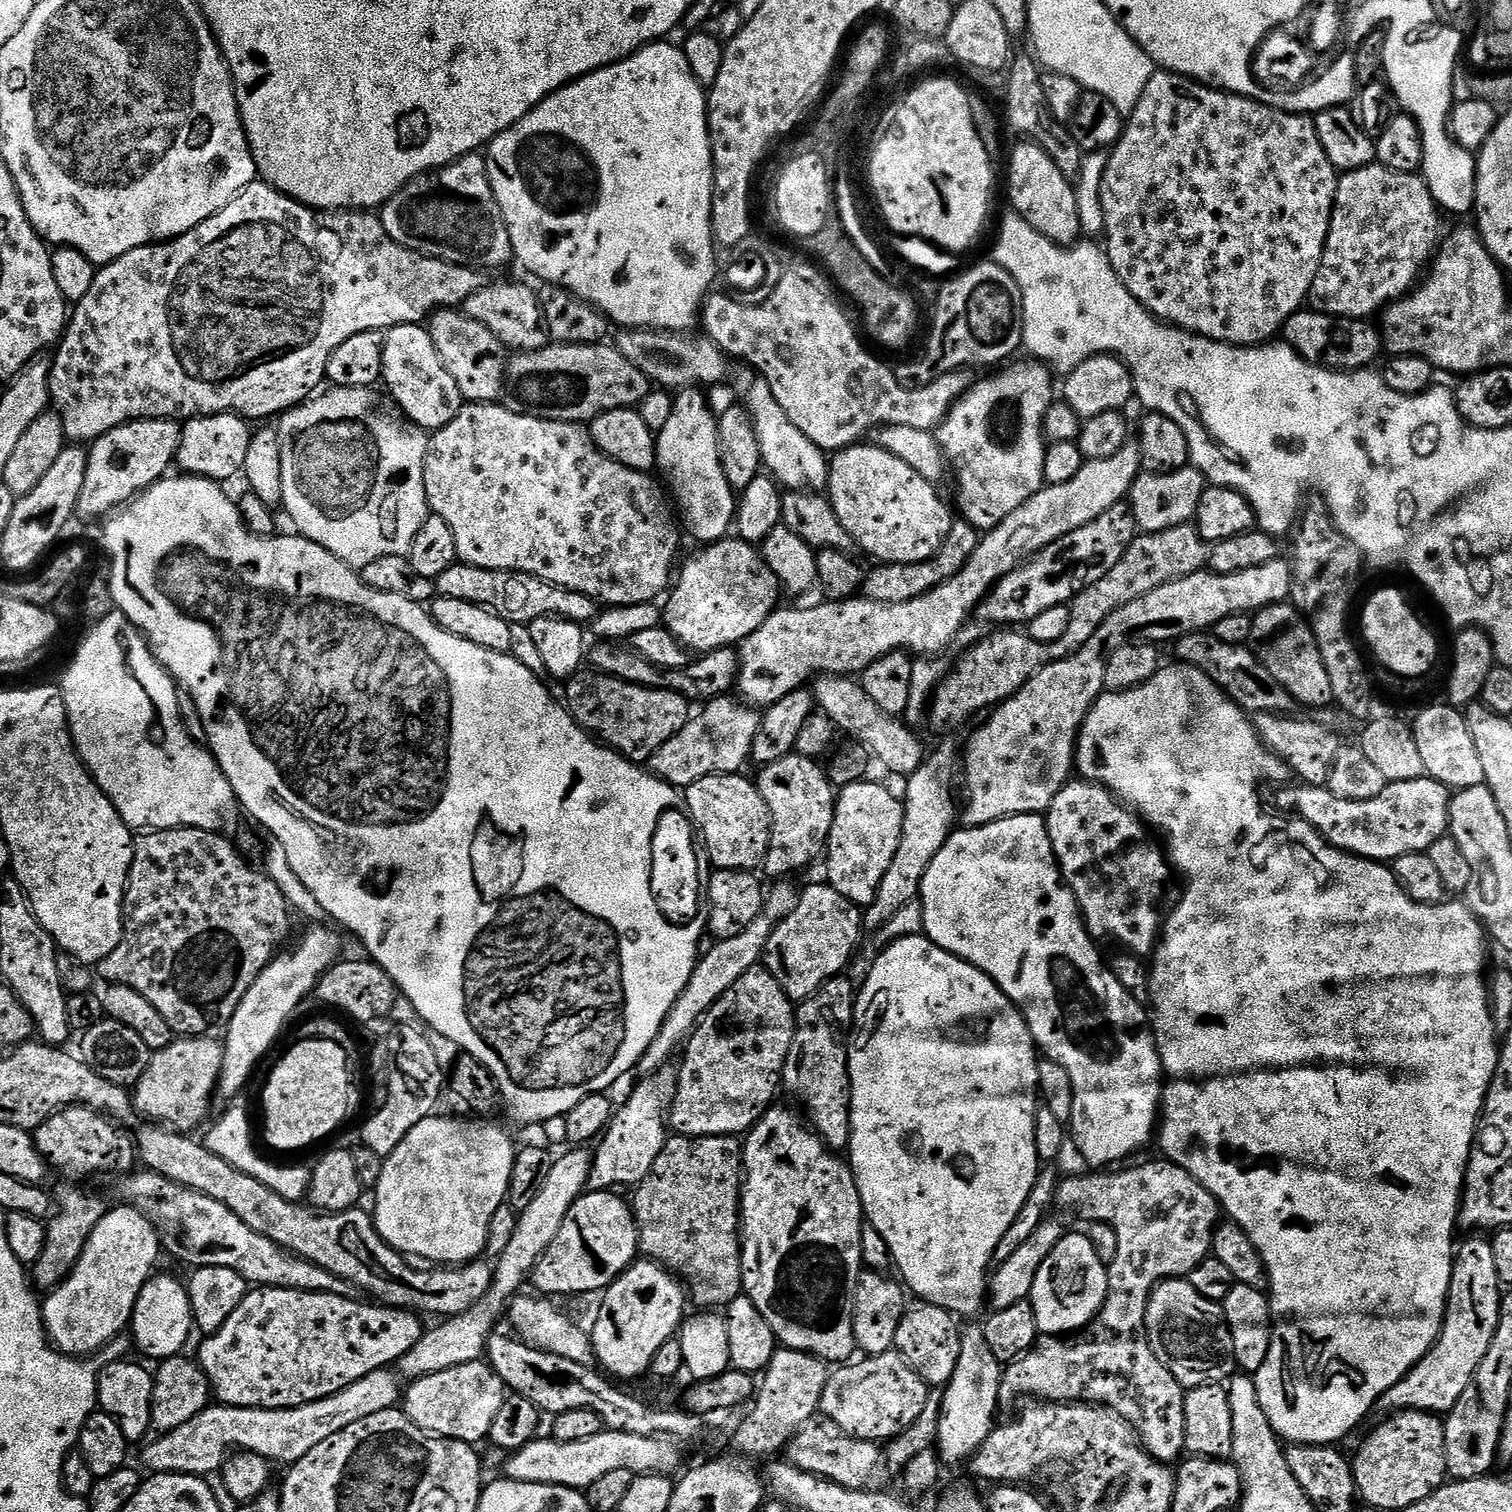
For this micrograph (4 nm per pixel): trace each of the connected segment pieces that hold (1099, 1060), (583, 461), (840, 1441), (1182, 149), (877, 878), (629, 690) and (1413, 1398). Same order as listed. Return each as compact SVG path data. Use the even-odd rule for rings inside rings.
M1040 814L1031 816L1007 816L1004 820L995 820L981 828L953 831L948 840L934 854L934 862L926 870L922 878L922 886L918 901L924 915L923 935L932 940L942 950L957 956L959 960L965 960L967 964L973 964L980 968L987 976L1001 988L1010 998L1010 1002L1019 1008L1023 1014L1032 1040L1037 1049L1047 1059L1058 1062L1070 1074L1070 1086L1074 1086L1074 1110L1070 1121L1070 1140L1076 1143L1080 1156L1088 1164L1093 1164L1093 1169L1104 1170L1109 1166L1116 1166L1119 1160L1135 1154L1139 1148L1144 1148L1148 1143L1153 1143L1154 1133L1158 1128L1158 1113L1162 1108L1162 1069L1160 1066L1160 1051L1156 1048L1156 1033L1152 1030L1149 1013L1145 1005L1135 999L1132 993L1112 973L1112 969L1106 960L1100 957L1097 945L1092 935L1084 927L1084 917L1080 915L1080 907L1076 905L1074 894L1064 882L1060 874L1060 868L1056 865L1056 856L1050 846L1050 834L1045 817Z
M500 402L465 403L458 418L454 418L454 422L450 422L450 426L442 426L437 432L428 436L428 452L424 456L424 485L431 515L442 518L442 522L446 522L446 526L450 526L450 531L454 534L456 558L461 564L478 566L486 570L506 570L507 572L530 574L534 578L542 578L546 582L550 582L554 586L562 586L566 590L586 594L591 600L613 608L638 606L659 601L661 599L659 596L663 597L673 583L674 569L677 567L676 555L680 552L682 528L661 481L655 475L630 470L611 460L605 452L601 452L596 447L596 443L592 441L591 431L584 424L524 416L521 412L512 412Z
M823 1418L807 1420L796 1431L796 1437L788 1443L786 1449L787 1463L804 1472L821 1476L841 1484L843 1488L867 1489L868 1484L876 1476L880 1464L882 1468L882 1448L879 1443L871 1440L854 1440L847 1436L834 1422Z
M1153 71L1138 106L1127 117L1124 132L1116 147L1108 152L1108 165L1101 182L1102 210L1105 214L1103 239L1108 239L1106 251L1114 274L1134 294L1134 298L1148 309L1157 320L1173 327L1205 336L1223 344L1255 346L1267 344L1281 331L1284 323L1305 307L1312 291L1312 283L1318 274L1326 238L1330 230L1332 207L1336 197L1338 173L1326 158L1322 142L1318 142L1316 121L1311 115L1299 112L1283 112L1271 108L1249 96L1236 96L1219 88L1209 88L1175 72Z
M868 783L848 784L839 789L834 800L832 825L828 830L826 845L827 883L838 890L842 898L857 906L874 902L882 877L886 875L886 870L890 870L890 861L894 858L894 850L898 848L904 821L901 797L880 784Z
M577 674L567 681L568 700L566 699L566 707L568 713L576 719L577 724L589 736L614 749L615 752L625 756L627 760L632 761L634 764L643 765L645 762L651 761L652 755L666 742L670 742L670 738L674 738L674 734L678 734L690 718L690 711L688 712L690 702L682 694L643 688L637 684L631 684L628 680L617 680L615 676L603 674L584 675Z
M1472 1234L1469 1240L1461 1239L1458 1247L1454 1252L1452 1261L1452 1277L1450 1278L1450 1290L1448 1291L1448 1301L1446 1302L1446 1310L1448 1313L1444 1315L1444 1325L1440 1331L1440 1336L1434 1342L1434 1346L1422 1358L1422 1362L1418 1362L1408 1371L1407 1376L1403 1376L1393 1388L1386 1390L1386 1394L1382 1394L1378 1405L1379 1411L1384 1411L1384 1414L1395 1414L1398 1412L1431 1412L1433 1414L1446 1414L1458 1402L1458 1398L1462 1398L1462 1394L1466 1394L1466 1386L1470 1386L1470 1382L1474 1378L1474 1370L1478 1370L1478 1365L1482 1363L1482 1358L1486 1358L1486 1350L1490 1350L1490 1342L1494 1339L1494 1330L1498 1330L1498 1314L1500 1313L1500 1297L1502 1295L1502 1285L1498 1278L1498 1265L1494 1262L1494 1250L1492 1249L1491 1239L1485 1238L1483 1235Z

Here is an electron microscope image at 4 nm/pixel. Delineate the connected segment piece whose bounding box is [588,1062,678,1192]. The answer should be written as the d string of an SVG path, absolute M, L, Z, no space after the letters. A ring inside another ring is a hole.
M675 1063L661 1065L656 1072L645 1075L644 1081L629 1094L628 1101L621 1108L619 1105L615 1109L611 1124L592 1152L592 1169L588 1174L588 1188L591 1191L620 1190L623 1184L639 1186L646 1174L650 1174L654 1158L662 1154L664 1142L670 1136L666 1117L676 1093L677 1075L678 1068Z

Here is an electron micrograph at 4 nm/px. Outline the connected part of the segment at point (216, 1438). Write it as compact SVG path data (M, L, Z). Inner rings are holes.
M395 1371L371 1372L330 1398L297 1408L235 1408L217 1403L202 1409L197 1416L190 1418L190 1422L182 1422L178 1430L157 1435L153 1444L145 1443L144 1464L152 1474L178 1472L181 1476L207 1478L210 1473L223 1468L230 1450L239 1450L253 1452L270 1462L281 1460L284 1466L291 1466L310 1454L318 1442L326 1442L330 1434L338 1434L338 1430L346 1430L346 1426L370 1418L370 1414L397 1407L402 1400L402 1384L400 1388L399 1382Z

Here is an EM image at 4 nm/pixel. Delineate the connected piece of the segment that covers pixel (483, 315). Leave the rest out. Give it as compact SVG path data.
M485 283L462 305L464 315L474 322L482 322L494 338L504 344L505 349L513 353L535 352L549 343L550 337L544 326L544 312L540 308L540 298L535 287L527 288L524 284Z

